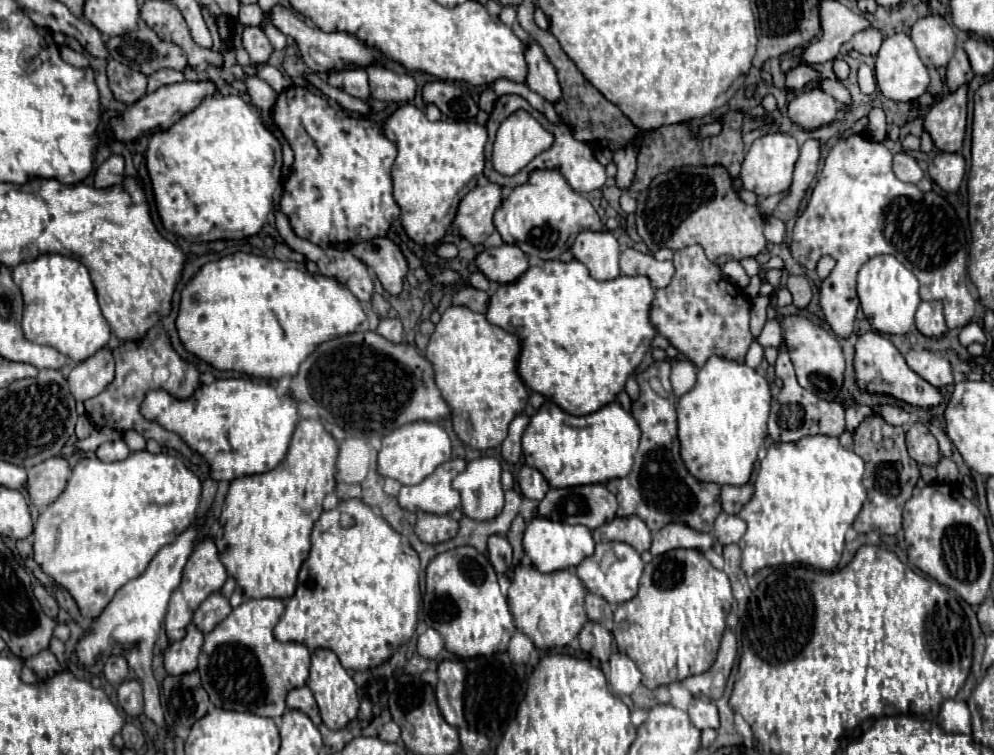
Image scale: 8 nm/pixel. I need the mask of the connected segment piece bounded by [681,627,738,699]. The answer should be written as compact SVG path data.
M731 627L725 629L721 645L719 645L719 653L715 663L711 665L711 669L707 669L701 675L693 675L683 679L681 683L695 695L695 697L707 697L707 699L719 699L725 691L725 683L727 677L733 669L738 658L737 641L735 641L735 633Z

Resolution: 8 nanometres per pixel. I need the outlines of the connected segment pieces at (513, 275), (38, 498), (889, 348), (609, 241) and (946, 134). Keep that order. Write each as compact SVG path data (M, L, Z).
M499 245L485 247L477 255L475 265L489 281L511 283L527 269L527 259L523 251L517 249L515 245Z
M51 457L27 471L29 501L35 507L51 505L65 489L71 469L63 457Z
M877 331L863 333L855 343L855 357L853 357L853 369L855 369L855 383L859 389L865 389L869 393L881 393L895 397L903 403L917 405L921 409L929 409L941 403L941 393L937 387L929 385L925 379L921 379L917 373L913 373L903 355L897 351L897 347L883 337Z
M581 231L571 247L571 253L581 261L593 279L607 281L619 275L619 243L609 231Z
M967 85L957 93L945 95L923 119L923 129L931 135L935 147L945 153L957 153L963 147L967 127Z

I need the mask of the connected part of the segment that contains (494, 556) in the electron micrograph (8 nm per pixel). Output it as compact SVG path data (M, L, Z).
M491 535L487 541L489 547L489 559L497 571L509 571L511 569L511 545L501 535Z

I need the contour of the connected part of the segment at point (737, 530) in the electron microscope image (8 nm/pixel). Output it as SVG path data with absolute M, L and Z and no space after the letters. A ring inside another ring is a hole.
M721 511L719 517L715 519L713 535L721 545L729 545L729 543L739 543L739 539L745 535L745 529L747 523L741 517Z

